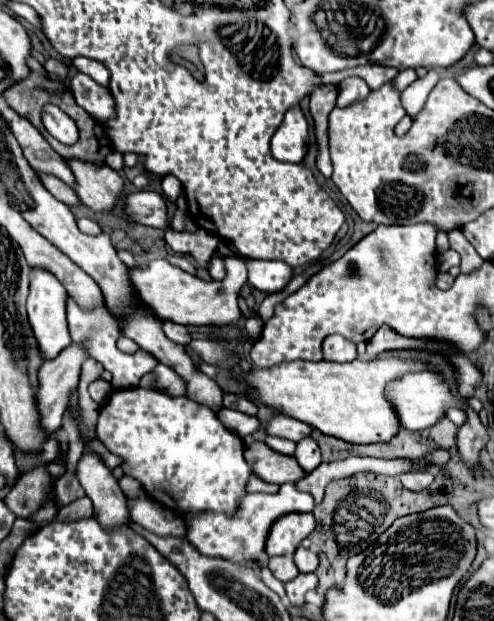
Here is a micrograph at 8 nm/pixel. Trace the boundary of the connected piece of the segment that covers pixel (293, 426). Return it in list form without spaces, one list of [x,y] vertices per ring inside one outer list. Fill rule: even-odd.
[[[272,416],[270,424],[268,424],[268,434],[300,442],[302,438],[312,436],[312,428],[306,422],[294,420],[290,416]]]

